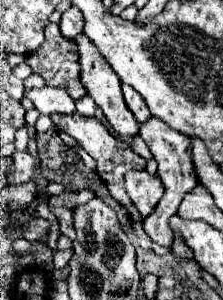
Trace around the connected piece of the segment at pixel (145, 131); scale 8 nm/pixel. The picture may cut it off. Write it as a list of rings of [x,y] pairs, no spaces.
[[[150,118],[148,122],[144,122],[144,126],[140,126],[140,130],[138,130],[138,136],[148,144],[154,160],[158,162],[158,176],[164,182],[164,188],[166,188],[166,192],[164,192],[162,200],[158,202],[156,210],[142,222],[142,226],[144,226],[144,232],[150,236],[152,242],[170,248],[172,240],[174,240],[174,232],[170,230],[168,220],[178,212],[178,204],[182,202],[184,194],[190,192],[198,184],[198,180],[194,176],[192,162],[188,158],[188,142],[190,142],[190,138],[176,132],[176,130],[172,130],[168,124],[160,122],[158,118]]]

